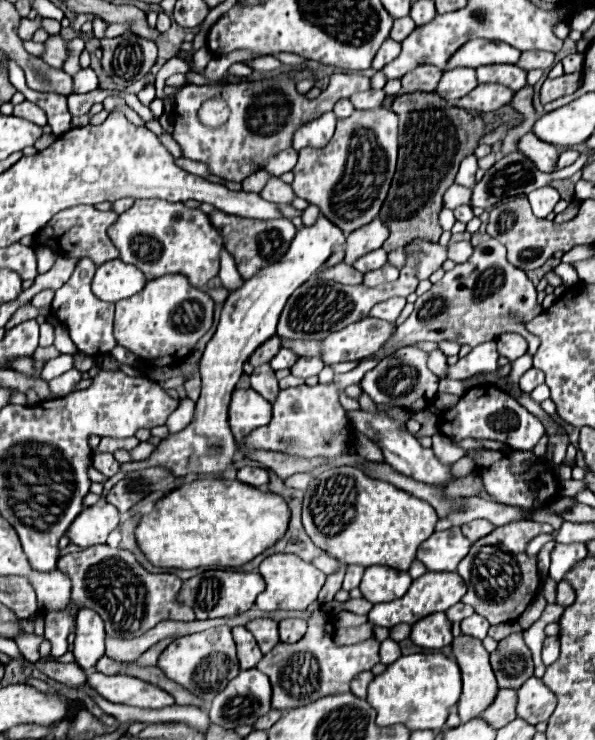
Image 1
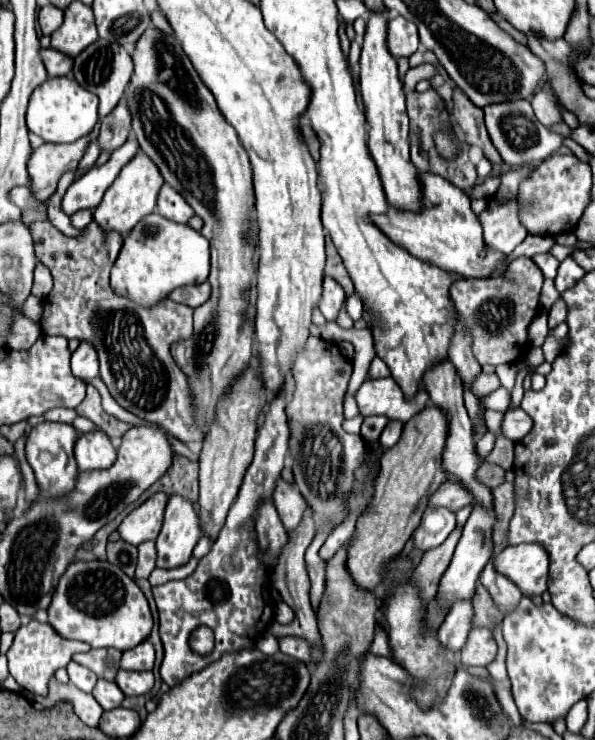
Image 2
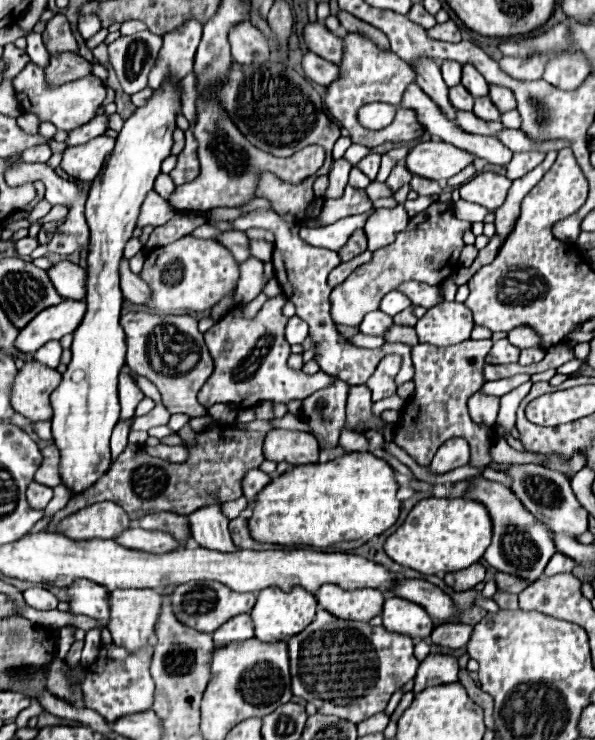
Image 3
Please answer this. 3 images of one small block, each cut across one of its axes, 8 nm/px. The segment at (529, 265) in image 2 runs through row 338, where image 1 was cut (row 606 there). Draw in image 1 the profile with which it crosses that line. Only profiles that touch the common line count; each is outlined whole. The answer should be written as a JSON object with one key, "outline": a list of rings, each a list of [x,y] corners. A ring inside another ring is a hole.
{"outline":[[[516,520],[500,528],[494,528],[488,536],[476,540],[468,556],[458,564],[458,574],[468,584],[468,592],[462,604],[470,604],[476,614],[484,616],[492,626],[516,620],[528,604],[536,598],[540,576],[536,560],[526,556],[526,544],[538,534],[550,534],[554,528],[550,524],[540,524],[534,520]]]}

